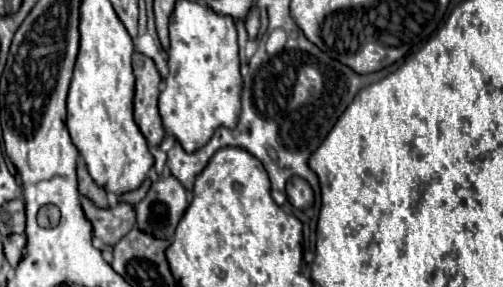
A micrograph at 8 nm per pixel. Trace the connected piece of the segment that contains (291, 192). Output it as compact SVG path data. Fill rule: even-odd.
M290 178L286 184L286 196L294 208L308 208L314 202L314 192L304 178Z

